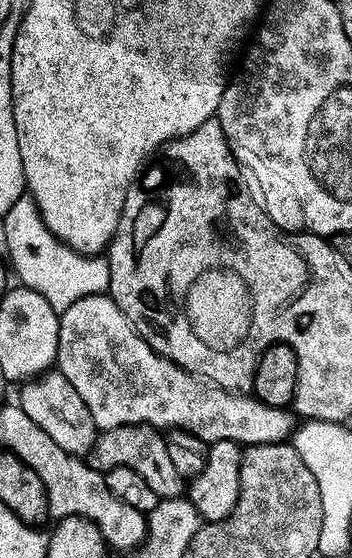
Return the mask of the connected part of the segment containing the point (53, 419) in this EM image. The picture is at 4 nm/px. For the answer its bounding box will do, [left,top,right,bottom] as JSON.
[16,370,98,457]

